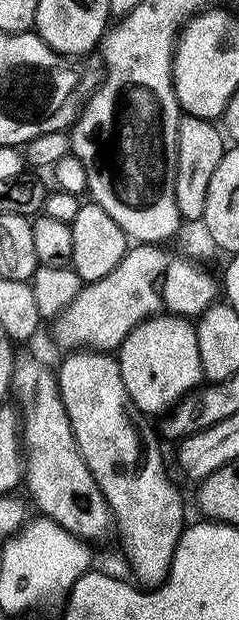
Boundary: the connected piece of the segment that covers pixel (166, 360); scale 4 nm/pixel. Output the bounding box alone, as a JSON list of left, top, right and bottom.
[115,312,203,415]

